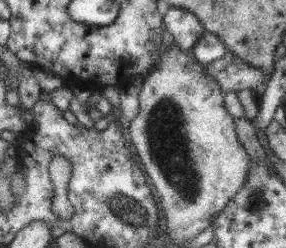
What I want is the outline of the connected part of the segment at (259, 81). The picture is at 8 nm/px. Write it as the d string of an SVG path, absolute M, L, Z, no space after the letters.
M226 50L217 61L201 64L201 68L215 79L219 88L226 91L239 89L261 89L265 76L259 68L244 62L239 56Z

